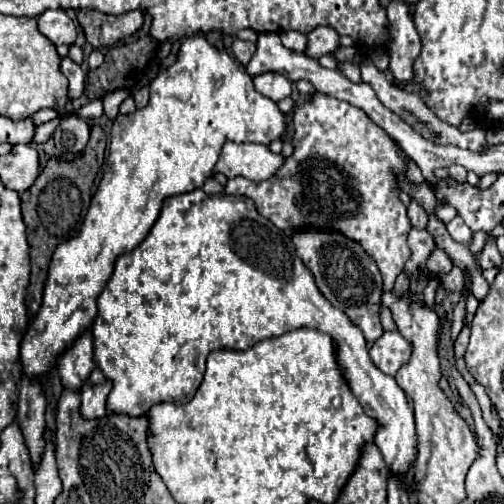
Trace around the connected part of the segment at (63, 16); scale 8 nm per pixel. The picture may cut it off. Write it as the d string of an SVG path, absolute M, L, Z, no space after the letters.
M49 9L43 15L37 17L39 31L55 45L73 45L77 39L75 23L69 19L69 15L63 9Z

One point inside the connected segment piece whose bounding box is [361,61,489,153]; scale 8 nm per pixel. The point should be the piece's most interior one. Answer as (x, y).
(410, 107)

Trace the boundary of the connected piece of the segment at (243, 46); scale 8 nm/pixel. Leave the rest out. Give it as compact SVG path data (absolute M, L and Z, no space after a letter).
M235 39L235 41L233 41L233 45L231 45L231 49L233 49L235 59L237 59L241 65L247 65L247 63L249 63L249 59L253 57L253 53L255 53L255 43Z

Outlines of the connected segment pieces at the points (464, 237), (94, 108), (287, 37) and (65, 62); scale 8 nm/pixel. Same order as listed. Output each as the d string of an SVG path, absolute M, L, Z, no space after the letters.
M455 217L453 221L449 221L447 223L447 231L457 243L465 243L465 245L471 241L471 235L473 235L473 231L463 223L461 217Z
M95 99L95 101L87 103L85 107L81 107L81 109L77 111L77 115L83 117L83 119L99 119L99 117L103 115L103 105L101 105L99 99Z
M287 31L287 33L281 35L281 39L283 39L283 45L285 45L287 49L293 49L293 51L297 51L297 53L305 53L307 37L305 37L303 33L299 33L299 31Z
M69 57L61 59L61 73L67 77L69 81L69 99L77 99L83 95L83 87L85 87L85 73L83 69L73 63Z

